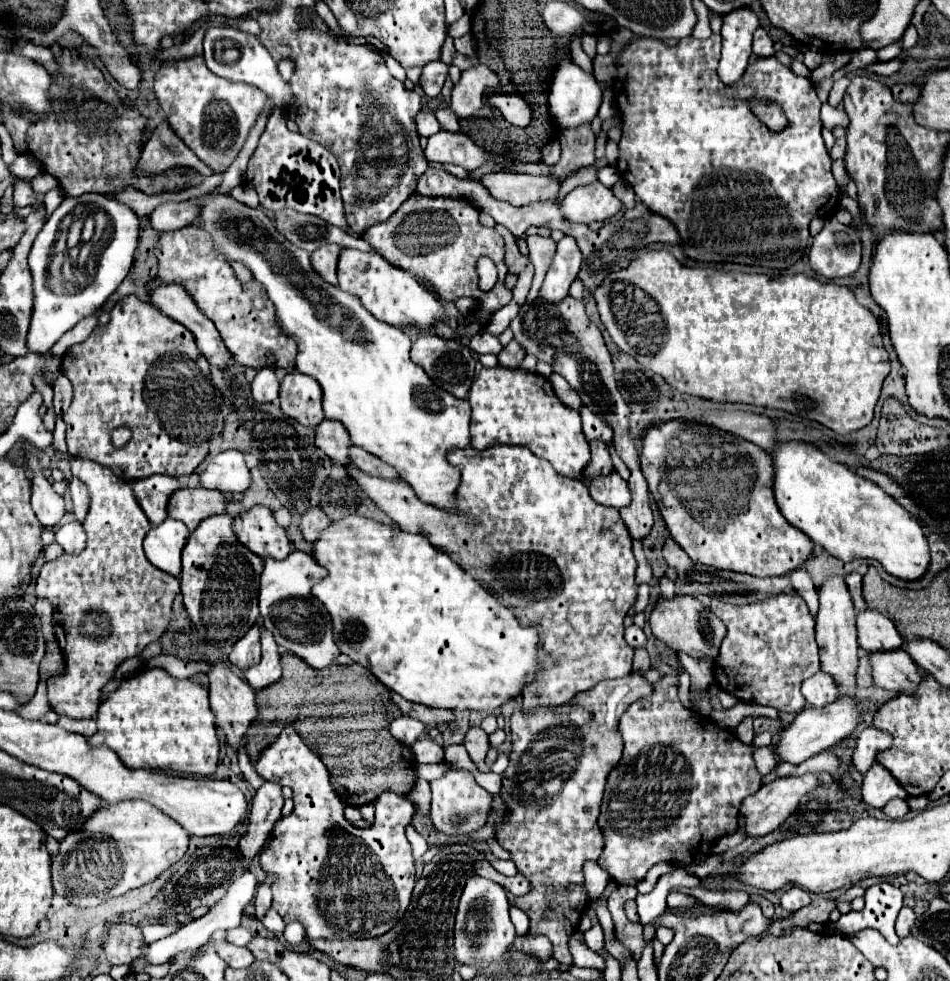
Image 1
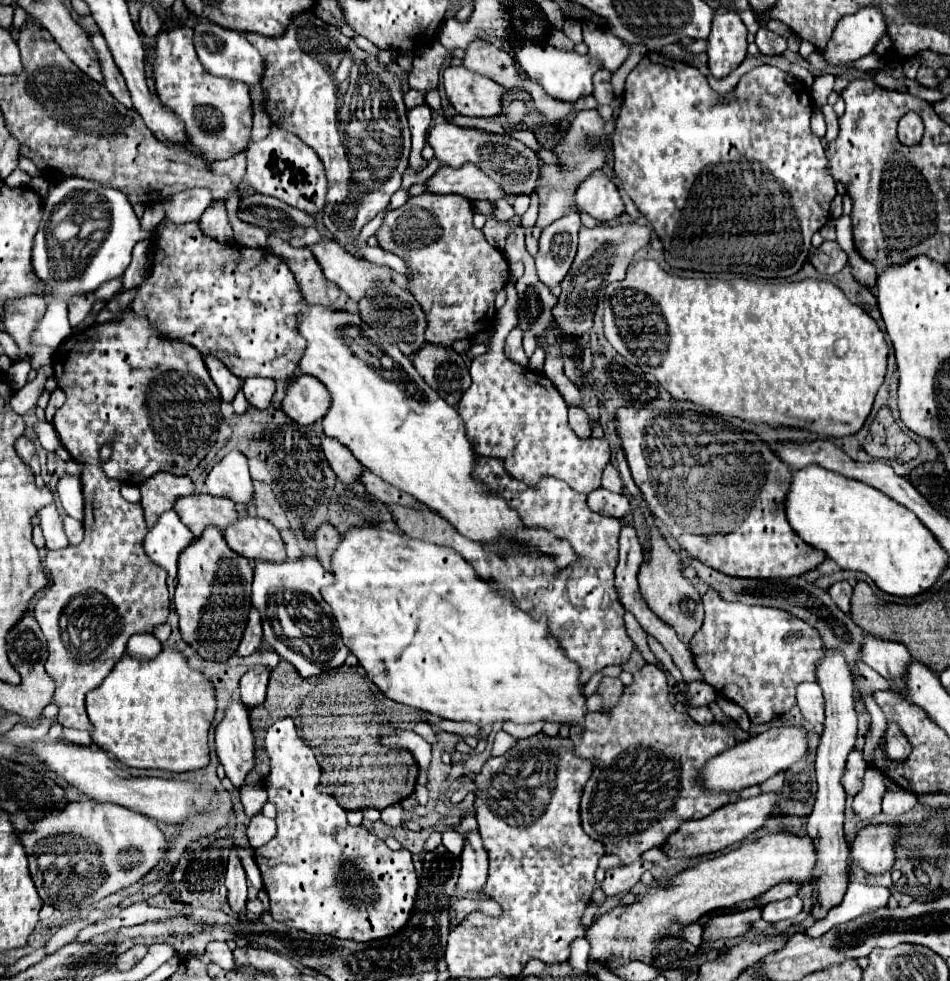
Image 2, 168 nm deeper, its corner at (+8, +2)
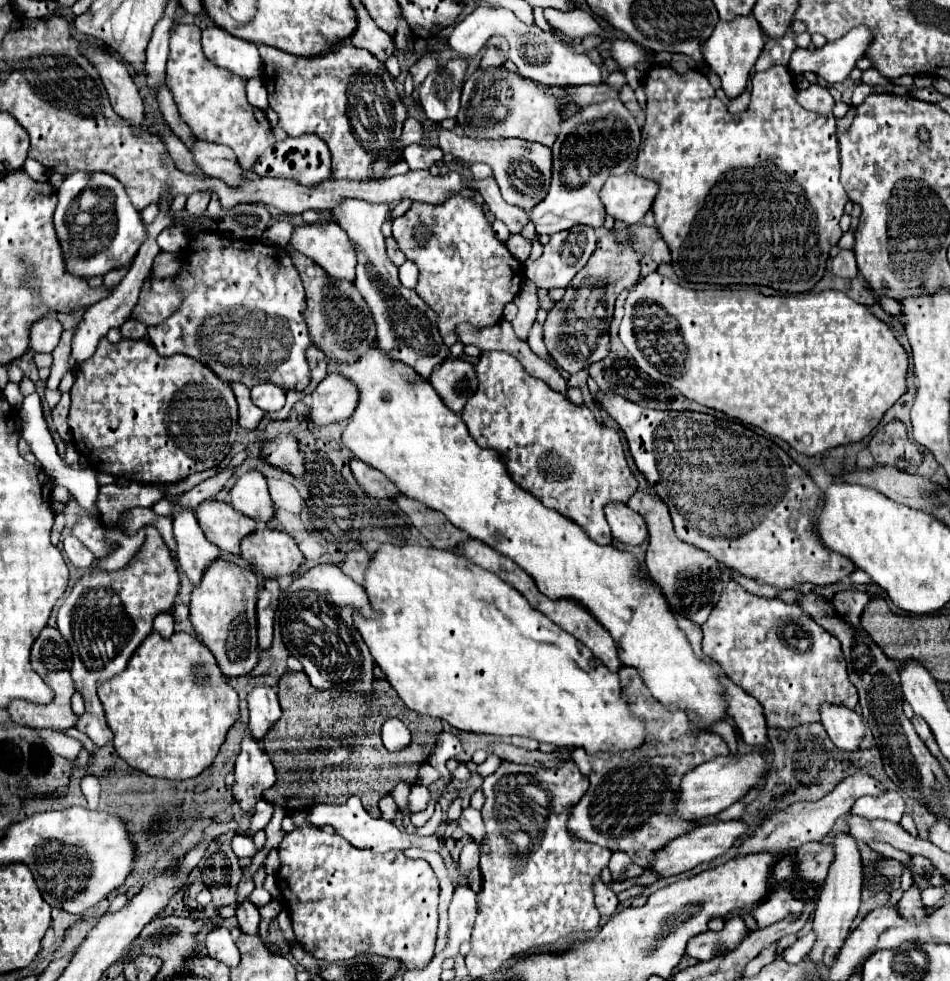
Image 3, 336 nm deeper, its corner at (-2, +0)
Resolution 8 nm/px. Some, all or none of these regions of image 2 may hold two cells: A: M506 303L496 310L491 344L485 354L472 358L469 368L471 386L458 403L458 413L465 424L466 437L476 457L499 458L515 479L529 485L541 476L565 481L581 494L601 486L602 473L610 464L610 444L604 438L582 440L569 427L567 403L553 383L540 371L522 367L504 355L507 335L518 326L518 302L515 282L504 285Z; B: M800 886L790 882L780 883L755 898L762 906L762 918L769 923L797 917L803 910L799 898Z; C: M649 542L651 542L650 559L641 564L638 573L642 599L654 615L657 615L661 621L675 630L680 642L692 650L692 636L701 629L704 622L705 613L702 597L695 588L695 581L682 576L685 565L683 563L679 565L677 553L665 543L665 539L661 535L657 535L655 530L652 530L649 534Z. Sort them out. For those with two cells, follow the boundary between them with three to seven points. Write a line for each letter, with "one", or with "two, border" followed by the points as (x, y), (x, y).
A: one
B: two, border (797, 895), (794, 894), (787, 898), (773, 900), (762, 906)
C: one

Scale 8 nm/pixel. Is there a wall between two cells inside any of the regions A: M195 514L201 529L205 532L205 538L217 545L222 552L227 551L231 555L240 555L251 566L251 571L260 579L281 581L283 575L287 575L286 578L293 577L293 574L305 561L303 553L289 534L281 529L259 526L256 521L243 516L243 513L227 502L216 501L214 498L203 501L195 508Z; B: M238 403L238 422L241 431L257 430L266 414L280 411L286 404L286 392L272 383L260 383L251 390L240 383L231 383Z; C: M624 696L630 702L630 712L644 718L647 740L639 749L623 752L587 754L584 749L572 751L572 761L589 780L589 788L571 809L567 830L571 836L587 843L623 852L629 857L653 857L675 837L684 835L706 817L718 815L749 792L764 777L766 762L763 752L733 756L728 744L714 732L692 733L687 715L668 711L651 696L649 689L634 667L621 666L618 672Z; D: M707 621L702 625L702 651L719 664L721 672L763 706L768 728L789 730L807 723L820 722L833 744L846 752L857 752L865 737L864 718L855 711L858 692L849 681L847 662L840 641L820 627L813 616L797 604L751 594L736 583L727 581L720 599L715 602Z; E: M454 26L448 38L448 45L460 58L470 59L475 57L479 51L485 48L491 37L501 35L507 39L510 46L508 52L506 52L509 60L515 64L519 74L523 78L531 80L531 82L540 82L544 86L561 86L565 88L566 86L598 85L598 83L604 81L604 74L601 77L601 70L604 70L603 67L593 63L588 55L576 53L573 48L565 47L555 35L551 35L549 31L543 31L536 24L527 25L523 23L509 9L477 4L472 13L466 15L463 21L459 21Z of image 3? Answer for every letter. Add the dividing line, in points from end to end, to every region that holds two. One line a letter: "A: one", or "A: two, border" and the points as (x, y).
A: two, border (259, 526), (240, 542), (240, 554)
B: two, border (250, 390), (249, 396), (252, 402), (266, 413)
C: two, border (729, 754), (714, 756), (695, 766), (680, 780), (673, 810), (685, 820), (696, 823)
D: two, border (854, 710), (840, 704), (825, 702), (819, 707), (820, 721)
E: one

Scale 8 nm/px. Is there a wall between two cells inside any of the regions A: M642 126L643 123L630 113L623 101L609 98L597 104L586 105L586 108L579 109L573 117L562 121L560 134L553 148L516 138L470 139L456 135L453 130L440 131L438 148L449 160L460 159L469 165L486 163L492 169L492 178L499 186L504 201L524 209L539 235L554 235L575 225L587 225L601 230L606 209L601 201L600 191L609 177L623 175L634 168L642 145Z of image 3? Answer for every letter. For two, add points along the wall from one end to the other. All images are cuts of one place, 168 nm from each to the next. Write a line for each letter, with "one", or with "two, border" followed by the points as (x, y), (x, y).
A: two, border (552, 148), (551, 179), (547, 192), (528, 214)

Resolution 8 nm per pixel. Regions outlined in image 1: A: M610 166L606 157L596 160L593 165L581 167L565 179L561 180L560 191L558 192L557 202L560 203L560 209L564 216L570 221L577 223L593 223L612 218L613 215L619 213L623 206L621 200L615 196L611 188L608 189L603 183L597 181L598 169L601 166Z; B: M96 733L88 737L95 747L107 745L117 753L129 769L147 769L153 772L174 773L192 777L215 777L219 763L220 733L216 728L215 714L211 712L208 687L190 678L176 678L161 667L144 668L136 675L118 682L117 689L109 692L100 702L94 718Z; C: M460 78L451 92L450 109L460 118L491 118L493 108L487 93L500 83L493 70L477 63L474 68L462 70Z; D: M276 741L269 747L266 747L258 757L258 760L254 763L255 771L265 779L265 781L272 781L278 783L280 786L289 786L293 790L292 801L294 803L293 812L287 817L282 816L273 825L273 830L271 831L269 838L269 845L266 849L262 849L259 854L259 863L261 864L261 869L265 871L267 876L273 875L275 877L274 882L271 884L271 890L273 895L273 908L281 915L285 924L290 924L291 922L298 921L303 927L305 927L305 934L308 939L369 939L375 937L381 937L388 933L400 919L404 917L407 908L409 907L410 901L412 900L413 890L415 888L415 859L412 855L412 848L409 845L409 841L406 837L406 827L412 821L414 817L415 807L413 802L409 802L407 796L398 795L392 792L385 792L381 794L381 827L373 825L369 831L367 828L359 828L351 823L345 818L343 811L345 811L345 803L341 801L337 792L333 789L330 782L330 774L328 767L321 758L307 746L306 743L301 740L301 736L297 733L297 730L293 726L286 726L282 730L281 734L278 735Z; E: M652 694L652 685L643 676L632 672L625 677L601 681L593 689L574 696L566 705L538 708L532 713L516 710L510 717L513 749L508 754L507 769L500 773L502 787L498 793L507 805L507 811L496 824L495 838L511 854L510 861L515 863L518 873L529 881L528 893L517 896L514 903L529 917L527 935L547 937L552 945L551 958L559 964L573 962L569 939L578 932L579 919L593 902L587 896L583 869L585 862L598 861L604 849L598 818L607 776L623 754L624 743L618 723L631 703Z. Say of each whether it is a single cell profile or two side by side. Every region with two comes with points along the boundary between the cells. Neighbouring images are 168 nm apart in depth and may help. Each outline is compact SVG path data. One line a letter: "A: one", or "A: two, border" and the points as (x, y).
A: two, border (596, 181), (576, 186), (560, 203)
B: one
C: one
D: one
E: one

